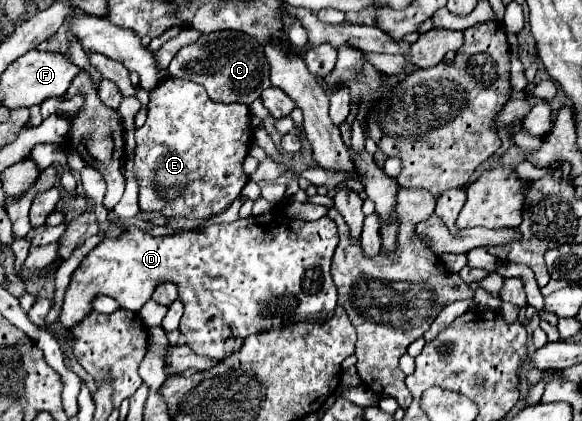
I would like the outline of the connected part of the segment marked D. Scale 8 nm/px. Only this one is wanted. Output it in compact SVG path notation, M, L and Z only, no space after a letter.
M282 210L250 216L232 224L210 224L204 230L180 232L164 238L154 238L128 226L124 234L106 238L98 244L76 268L64 296L60 322L64 328L80 324L92 312L92 302L98 294L118 300L124 310L139 312L159 283L172 281L178 286L178 298L184 304L180 332L186 336L186 344L200 356L222 360L224 356L238 352L250 334L332 318L336 308L336 286L330 276L330 264L336 246L338 230L328 216L316 222L302 222L290 220Z

